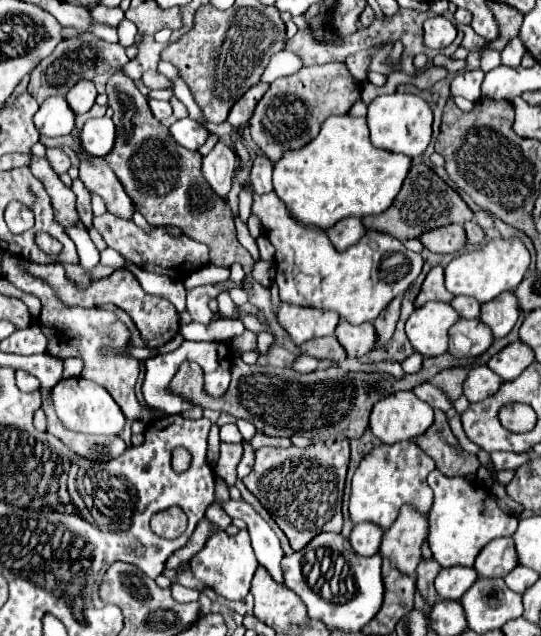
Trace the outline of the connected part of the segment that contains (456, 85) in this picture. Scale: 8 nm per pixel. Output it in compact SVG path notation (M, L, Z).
M474 70L474 72L460 72L452 80L452 96L462 96L470 102L476 102L480 98L480 84L482 84L484 72Z

